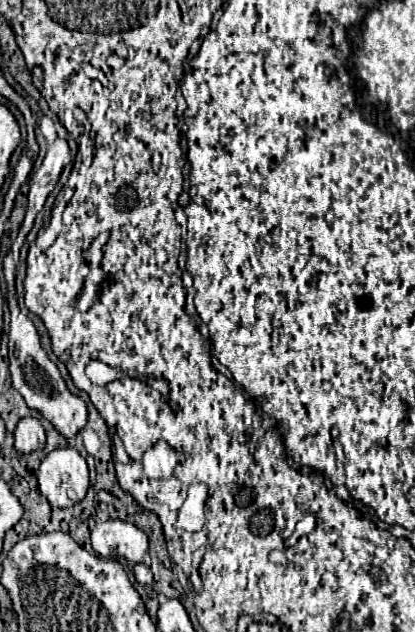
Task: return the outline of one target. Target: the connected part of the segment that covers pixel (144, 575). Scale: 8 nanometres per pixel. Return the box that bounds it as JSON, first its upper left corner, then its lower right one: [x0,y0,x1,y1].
[133,563,153,585]

